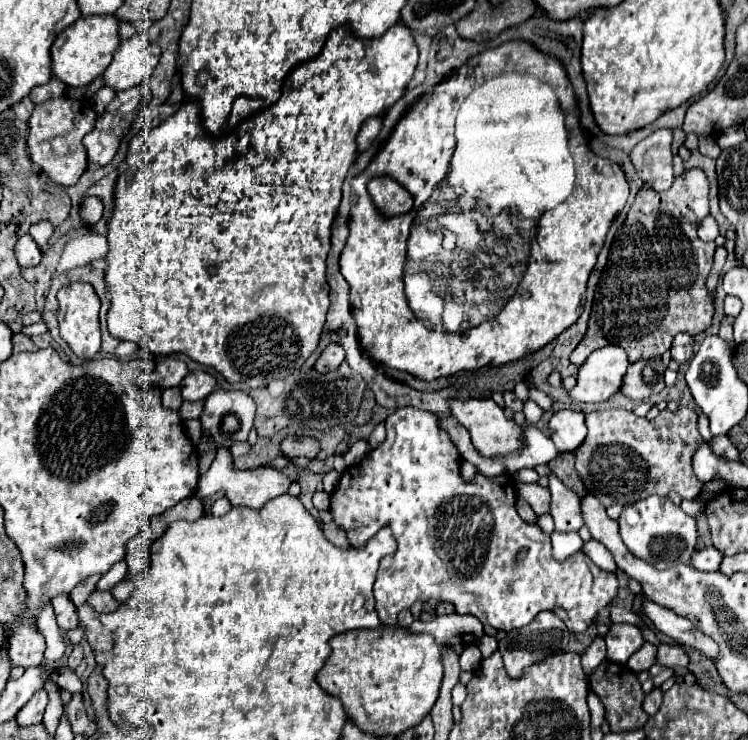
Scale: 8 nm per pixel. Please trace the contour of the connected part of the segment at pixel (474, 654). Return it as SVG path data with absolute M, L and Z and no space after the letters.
M472 644L472 646L468 646L468 648L462 652L462 656L460 656L460 666L462 666L462 670L474 670L474 668L480 664L480 660L482 660L480 650L478 650L476 644Z

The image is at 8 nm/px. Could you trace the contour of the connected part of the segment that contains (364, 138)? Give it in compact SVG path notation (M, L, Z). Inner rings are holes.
M372 116L370 120L366 120L360 128L360 134L358 134L358 152L364 152L370 148L370 144L374 142L374 138L380 134L380 128L382 128L382 116Z

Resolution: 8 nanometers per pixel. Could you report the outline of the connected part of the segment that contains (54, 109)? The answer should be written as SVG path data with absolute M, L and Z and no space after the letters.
M66 96L50 98L38 104L28 120L28 156L48 178L62 186L72 186L88 168L86 148L82 144L84 134L88 134L96 124L96 112L80 100Z

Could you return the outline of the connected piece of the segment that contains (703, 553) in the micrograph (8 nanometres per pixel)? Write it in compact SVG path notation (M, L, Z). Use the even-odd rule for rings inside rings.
M710 546L710 548L696 550L692 554L690 564L696 570L702 570L702 572L716 572L720 568L720 564L722 564L722 558L724 558L724 552L718 552L718 548Z

